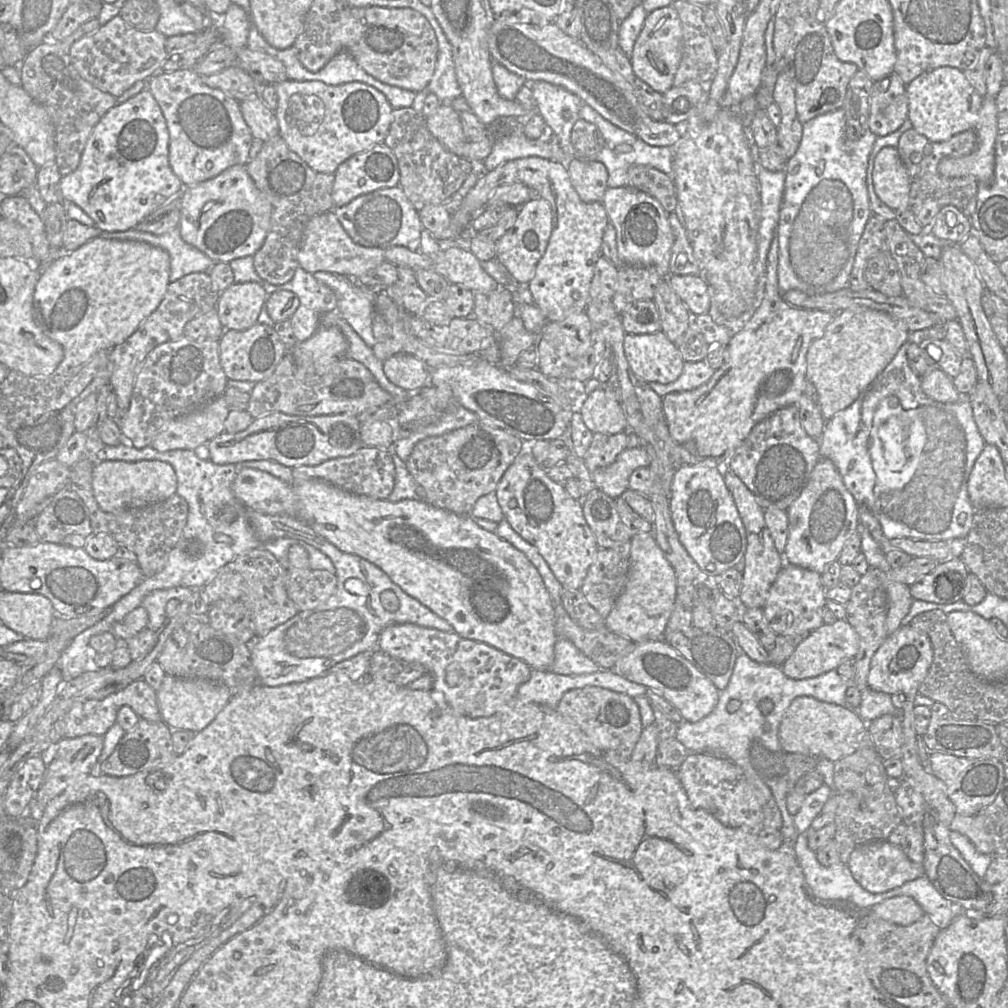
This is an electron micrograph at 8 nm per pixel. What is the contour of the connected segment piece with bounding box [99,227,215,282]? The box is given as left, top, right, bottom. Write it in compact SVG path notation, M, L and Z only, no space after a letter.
M178 227L154 235L137 229L120 232L102 231L99 237L117 240L146 242L165 250L170 257L170 281L175 281L193 272L207 272L215 261L181 238Z

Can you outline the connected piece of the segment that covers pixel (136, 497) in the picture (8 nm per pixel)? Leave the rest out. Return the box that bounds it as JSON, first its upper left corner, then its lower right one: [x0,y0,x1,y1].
[92,460,177,513]

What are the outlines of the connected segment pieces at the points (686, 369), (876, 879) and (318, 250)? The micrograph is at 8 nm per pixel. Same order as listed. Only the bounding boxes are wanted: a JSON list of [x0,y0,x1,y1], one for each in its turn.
[[648,360,715,397],[847,841,925,893],[298,212,385,278]]

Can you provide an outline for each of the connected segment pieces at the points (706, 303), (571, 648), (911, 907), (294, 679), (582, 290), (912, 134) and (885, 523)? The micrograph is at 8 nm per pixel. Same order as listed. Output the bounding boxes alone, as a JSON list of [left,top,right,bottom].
[[668,275,711,314],[551,635,601,675],[867,896,925,926],[250,511,452,687],[448,156,609,322],[897,129,979,226],[829,396,986,541]]

